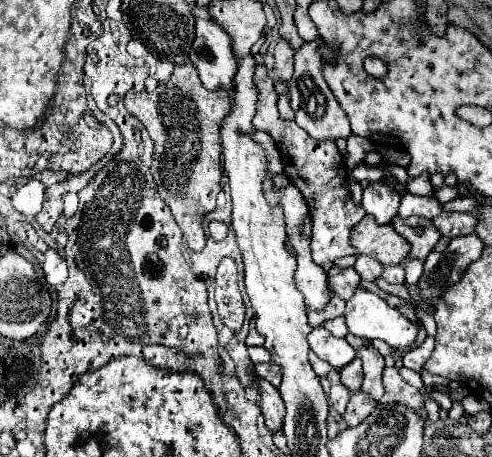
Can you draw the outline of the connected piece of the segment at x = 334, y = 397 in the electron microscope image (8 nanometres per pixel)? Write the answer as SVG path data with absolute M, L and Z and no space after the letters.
M341 382L333 384L331 390L329 390L329 402L331 402L331 406L333 406L339 414L343 414L343 412L345 412L345 406L347 406L347 402L349 402L349 390L347 390Z

